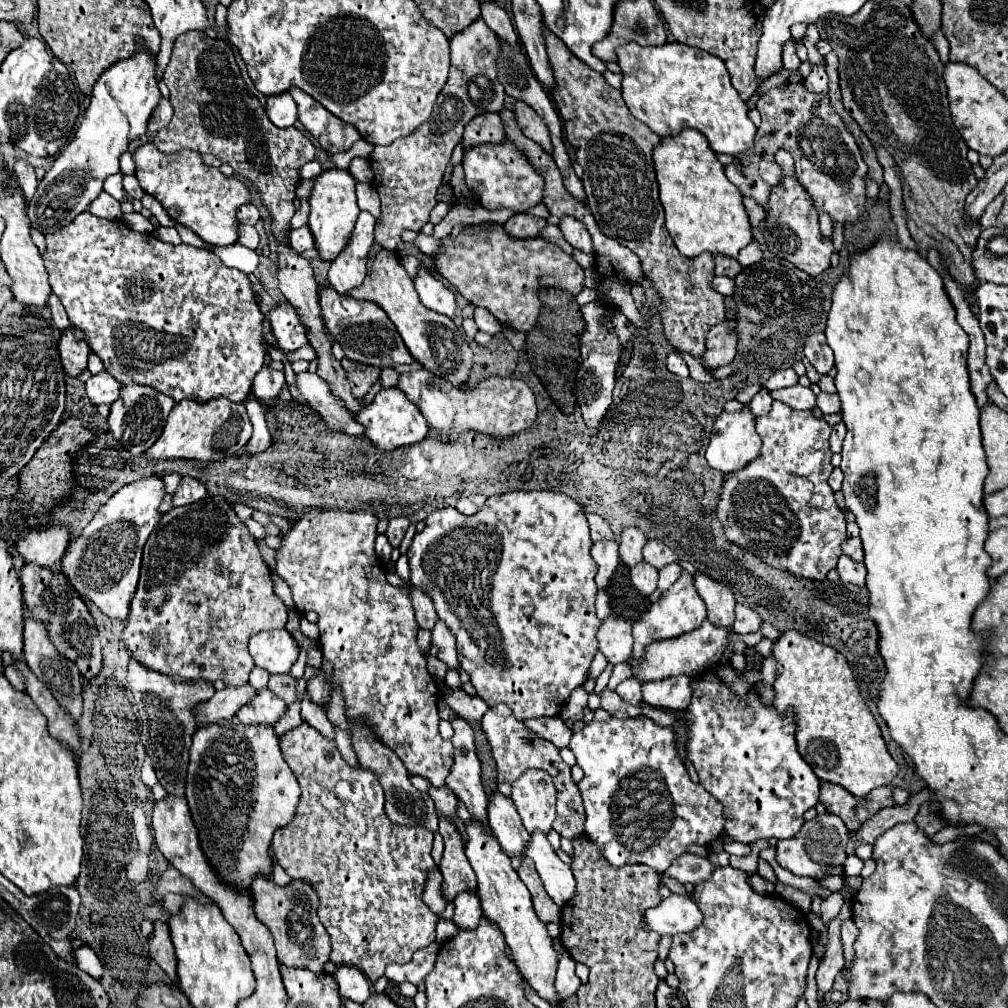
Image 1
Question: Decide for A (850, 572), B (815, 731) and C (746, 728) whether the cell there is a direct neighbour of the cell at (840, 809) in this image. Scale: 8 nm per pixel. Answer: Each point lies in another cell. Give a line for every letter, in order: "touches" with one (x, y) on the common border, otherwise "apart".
A: apart
B: touches (851, 792)
C: touches (819, 792)

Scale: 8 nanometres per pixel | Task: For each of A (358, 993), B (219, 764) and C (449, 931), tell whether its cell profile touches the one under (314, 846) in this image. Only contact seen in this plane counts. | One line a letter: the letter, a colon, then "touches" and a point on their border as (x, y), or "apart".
A: touches (358, 970)
B: touches (299, 787)
C: touches (435, 930)

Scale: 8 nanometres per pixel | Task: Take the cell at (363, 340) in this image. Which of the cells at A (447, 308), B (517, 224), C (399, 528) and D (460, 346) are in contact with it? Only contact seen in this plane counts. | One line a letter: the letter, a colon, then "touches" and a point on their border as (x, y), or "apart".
A: apart
B: apart
C: apart
D: touches (388, 318)

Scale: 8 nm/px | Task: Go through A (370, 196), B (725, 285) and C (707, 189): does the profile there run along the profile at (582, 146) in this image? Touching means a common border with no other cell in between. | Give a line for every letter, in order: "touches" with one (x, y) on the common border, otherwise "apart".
A: apart
B: touches (714, 289)
C: touches (664, 210)

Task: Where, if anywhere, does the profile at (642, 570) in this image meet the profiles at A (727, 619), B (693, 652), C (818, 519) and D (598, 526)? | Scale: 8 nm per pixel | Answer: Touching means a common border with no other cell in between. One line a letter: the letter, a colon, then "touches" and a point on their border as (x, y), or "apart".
A: apart
B: apart
C: apart
D: apart

